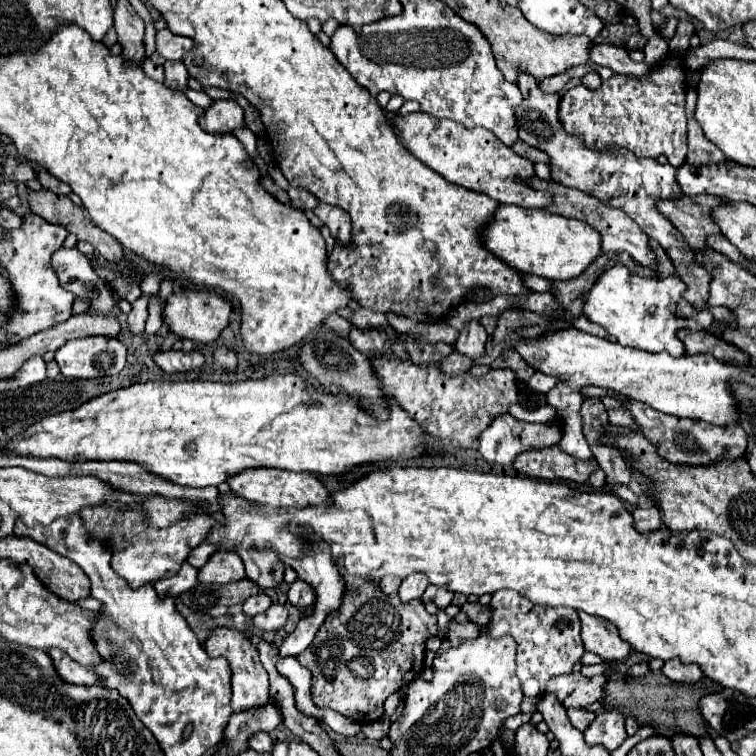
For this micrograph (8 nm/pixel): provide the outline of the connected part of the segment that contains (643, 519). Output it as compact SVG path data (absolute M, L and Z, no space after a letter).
M650 507L650 509L634 509L632 515L634 515L636 527L638 527L642 533L646 533L646 531L658 531L660 525L662 525L660 511L658 511L656 507Z

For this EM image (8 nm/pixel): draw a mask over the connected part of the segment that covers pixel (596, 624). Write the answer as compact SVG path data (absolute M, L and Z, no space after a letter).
M584 611L578 615L582 621L582 641L586 651L600 655L604 661L622 661L630 655L632 647L620 637L620 631L614 625Z

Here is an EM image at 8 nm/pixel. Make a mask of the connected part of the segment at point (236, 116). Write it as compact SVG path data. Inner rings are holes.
M214 101L202 115L202 127L208 133L232 133L234 129L246 127L244 109L236 101Z

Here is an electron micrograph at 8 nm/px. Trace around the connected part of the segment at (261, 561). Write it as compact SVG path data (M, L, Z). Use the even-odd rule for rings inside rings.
M238 551L238 555L242 557L244 565L246 565L246 575L260 585L260 589L276 589L282 579L284 579L284 563L276 557L276 553L272 551Z

